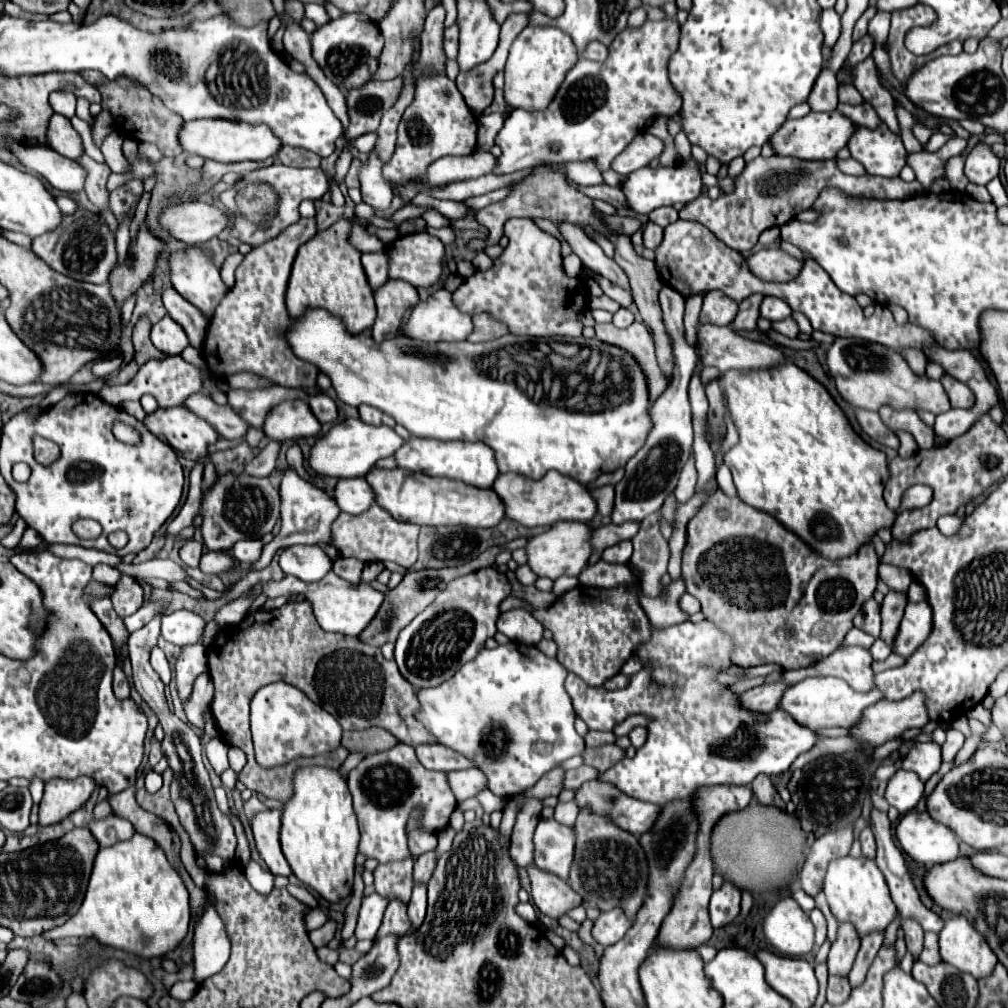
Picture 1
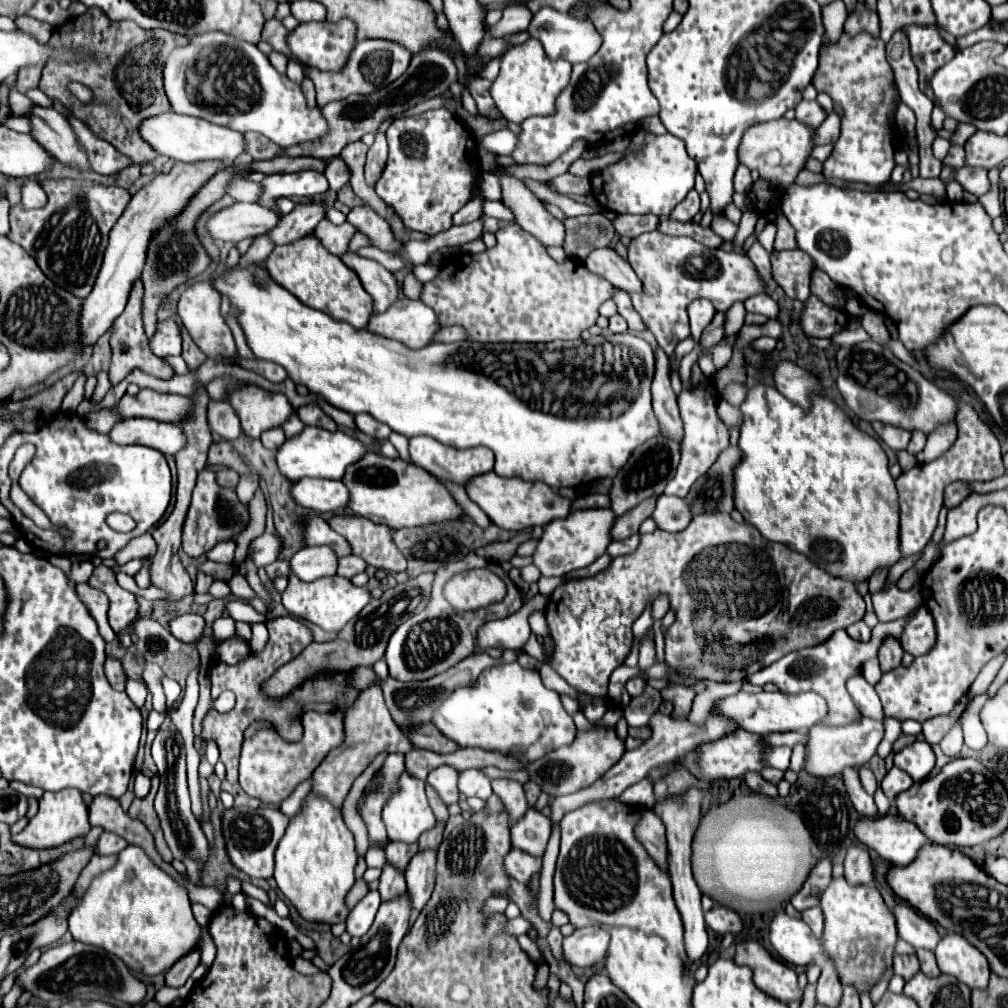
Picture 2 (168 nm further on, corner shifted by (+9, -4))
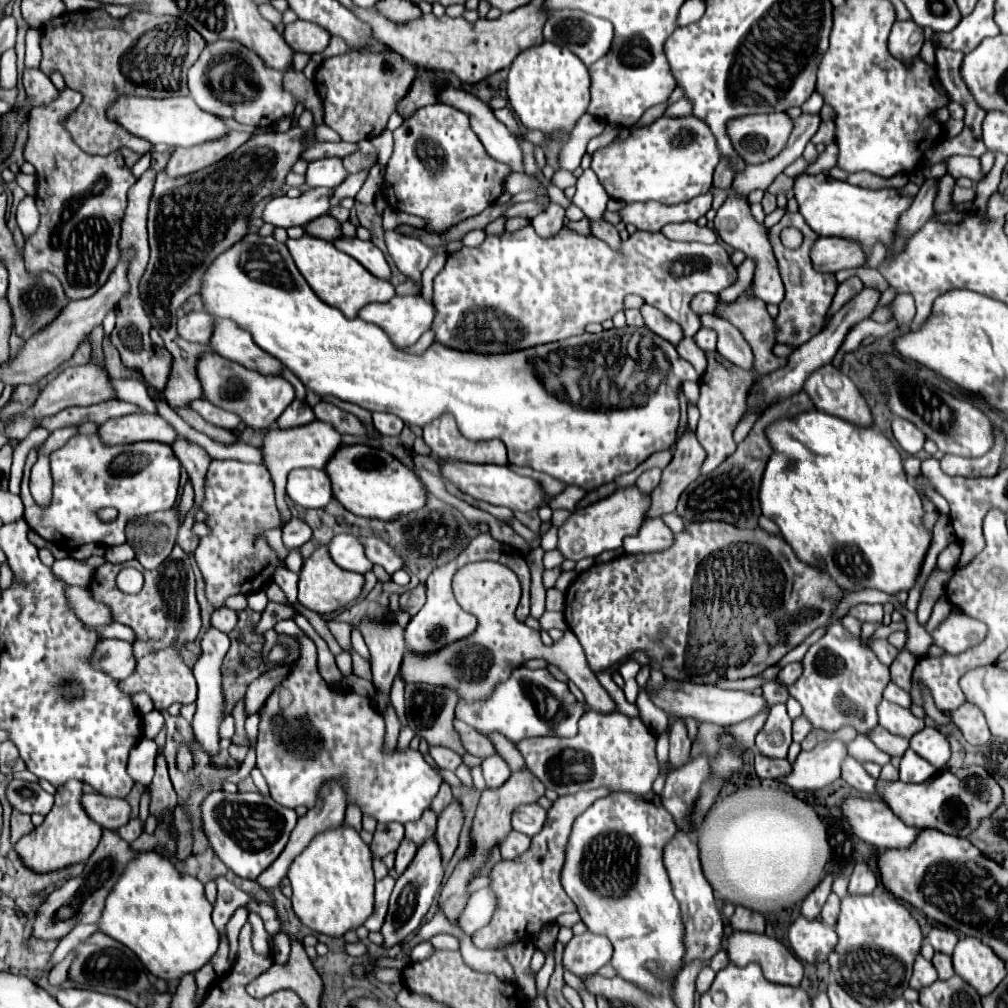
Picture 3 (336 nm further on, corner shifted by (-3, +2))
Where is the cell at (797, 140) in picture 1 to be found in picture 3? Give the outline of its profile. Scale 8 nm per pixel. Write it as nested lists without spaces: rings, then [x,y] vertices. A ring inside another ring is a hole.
[[[786,113],[748,115],[728,123],[728,137],[746,163],[764,163],[786,147],[792,119]]]

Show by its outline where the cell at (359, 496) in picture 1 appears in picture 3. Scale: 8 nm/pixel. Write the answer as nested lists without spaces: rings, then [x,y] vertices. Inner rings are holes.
[[[294,469],[288,473],[286,495],[306,509],[326,507],[332,499],[330,479],[322,469]]]

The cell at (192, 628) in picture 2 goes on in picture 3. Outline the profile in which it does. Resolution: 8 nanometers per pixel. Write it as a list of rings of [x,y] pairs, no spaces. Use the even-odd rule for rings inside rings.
[[[222,607],[222,609],[216,609],[212,613],[212,627],[224,631],[224,633],[230,633],[238,623],[238,611],[234,609],[228,609],[228,607]]]

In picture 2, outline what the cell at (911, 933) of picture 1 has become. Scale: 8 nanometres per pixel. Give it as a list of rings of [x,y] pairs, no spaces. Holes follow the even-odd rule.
[[[894,955],[894,973],[904,977],[906,981],[918,971],[918,959],[916,955]]]

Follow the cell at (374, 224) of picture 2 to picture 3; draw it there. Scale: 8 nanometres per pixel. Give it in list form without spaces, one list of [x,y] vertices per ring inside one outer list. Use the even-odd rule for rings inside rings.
[[[386,231],[384,239],[388,245],[388,253],[390,253],[394,265],[398,267],[398,271],[404,277],[408,277],[420,285],[422,271],[426,269],[428,261],[434,255],[432,249],[426,247],[424,243],[420,243],[416,237],[406,237],[396,231]]]

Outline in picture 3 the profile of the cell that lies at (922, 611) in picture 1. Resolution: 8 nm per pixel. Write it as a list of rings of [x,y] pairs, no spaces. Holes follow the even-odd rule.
[[[950,613],[950,617],[932,635],[938,647],[946,649],[946,653],[956,655],[984,641],[986,633],[988,633],[988,627],[982,621],[976,621],[960,613]]]

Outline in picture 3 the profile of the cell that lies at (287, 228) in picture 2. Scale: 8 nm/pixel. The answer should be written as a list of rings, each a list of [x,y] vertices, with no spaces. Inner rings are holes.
[[[360,169],[358,173],[348,175],[346,181],[344,181],[342,185],[338,185],[338,189],[334,191],[334,197],[332,197],[330,205],[336,207],[340,199],[344,199],[344,197],[354,197],[354,195],[360,191],[360,187],[364,185],[364,181],[366,181],[366,177],[368,177],[368,171],[370,171],[370,169]]]

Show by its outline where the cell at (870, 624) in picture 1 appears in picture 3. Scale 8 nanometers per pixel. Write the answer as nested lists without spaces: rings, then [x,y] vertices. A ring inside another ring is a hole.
[[[878,639],[878,641],[868,641],[870,643],[870,649],[878,655],[878,659],[884,663],[884,665],[892,665],[892,661],[896,659],[896,655],[900,653],[896,647],[892,647],[886,639]]]

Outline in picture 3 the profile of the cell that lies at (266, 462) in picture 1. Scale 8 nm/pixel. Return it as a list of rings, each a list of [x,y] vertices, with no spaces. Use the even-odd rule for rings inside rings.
[[[294,399],[292,405],[288,405],[288,409],[280,415],[280,419],[276,421],[276,425],[280,429],[288,429],[288,427],[300,427],[300,425],[308,425],[312,423],[316,417],[312,413],[312,407],[306,401]]]

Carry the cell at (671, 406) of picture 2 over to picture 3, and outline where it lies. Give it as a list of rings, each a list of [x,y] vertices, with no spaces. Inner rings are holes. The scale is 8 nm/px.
[[[686,431],[686,435],[676,445],[674,459],[662,473],[660,485],[652,491],[652,505],[648,511],[648,519],[672,513],[676,509],[682,491],[700,475],[700,465],[704,463],[704,459],[706,453],[698,443],[696,435]]]

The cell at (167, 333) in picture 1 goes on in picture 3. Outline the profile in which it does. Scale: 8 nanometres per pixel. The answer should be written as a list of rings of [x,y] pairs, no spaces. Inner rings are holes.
[[[206,311],[188,313],[186,317],[178,319],[178,335],[184,337],[186,341],[208,345],[212,331],[214,331],[214,317],[208,315]]]

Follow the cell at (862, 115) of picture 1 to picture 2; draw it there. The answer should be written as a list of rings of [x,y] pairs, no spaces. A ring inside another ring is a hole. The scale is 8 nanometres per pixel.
[[[830,113],[826,121],[816,129],[816,145],[836,142],[840,134],[840,117],[835,113]]]

